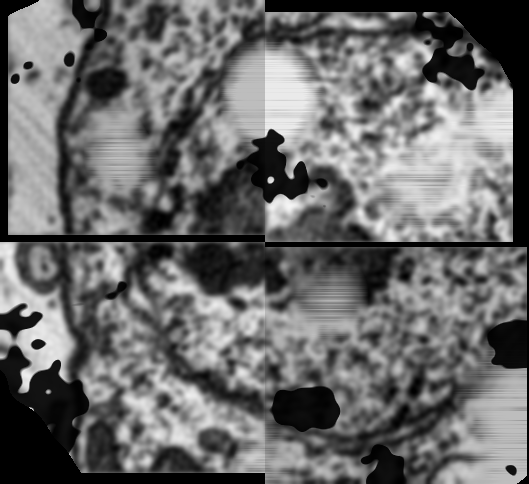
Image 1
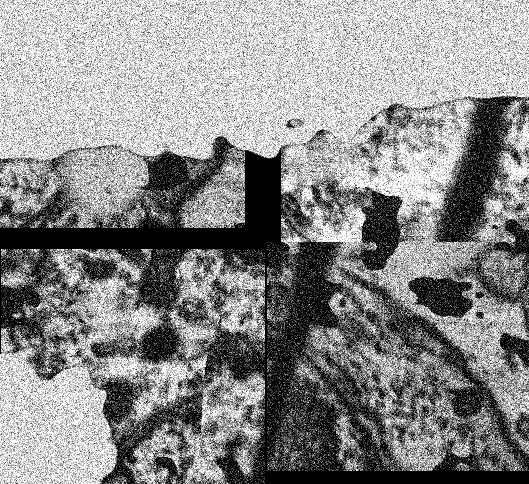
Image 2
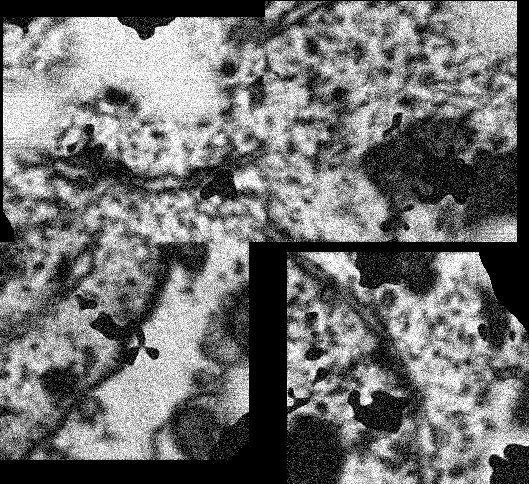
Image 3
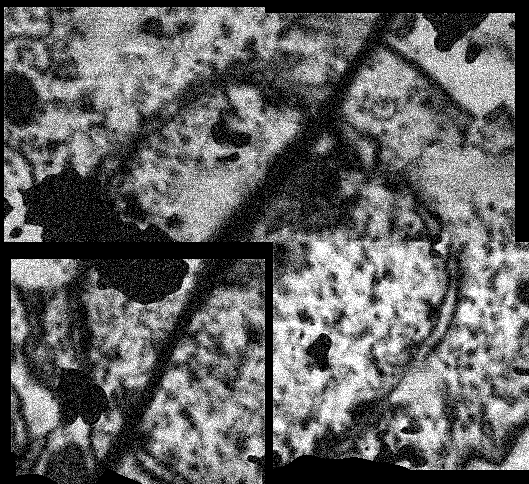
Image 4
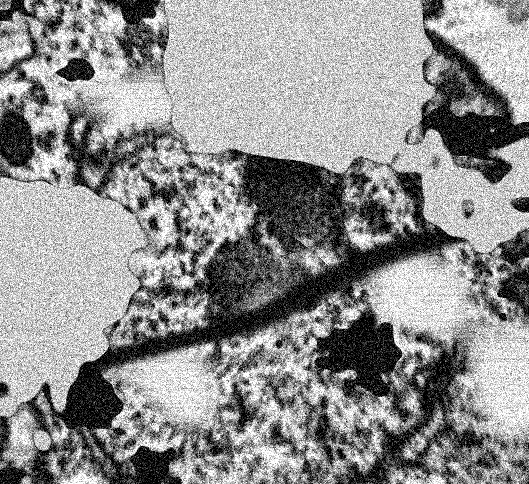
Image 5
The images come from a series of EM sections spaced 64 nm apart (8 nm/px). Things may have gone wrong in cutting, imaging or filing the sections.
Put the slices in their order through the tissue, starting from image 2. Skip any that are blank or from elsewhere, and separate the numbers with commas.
2, 4, 1, 5, 3

